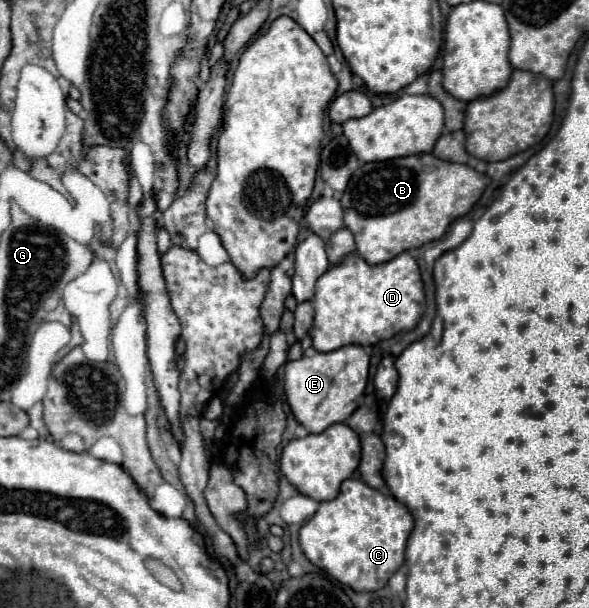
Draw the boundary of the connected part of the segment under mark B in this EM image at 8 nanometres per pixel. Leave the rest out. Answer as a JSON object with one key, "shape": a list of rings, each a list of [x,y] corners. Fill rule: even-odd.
{"shape":[[[419,153],[381,163],[367,163],[355,171],[355,175],[347,185],[347,191],[341,195],[345,227],[355,237],[357,255],[363,257],[369,265],[379,265],[391,261],[395,255],[403,251],[441,239],[455,219],[463,217],[473,209],[473,205],[485,191],[487,183],[489,183],[487,175],[477,173],[467,165],[441,161],[431,153]]]}

